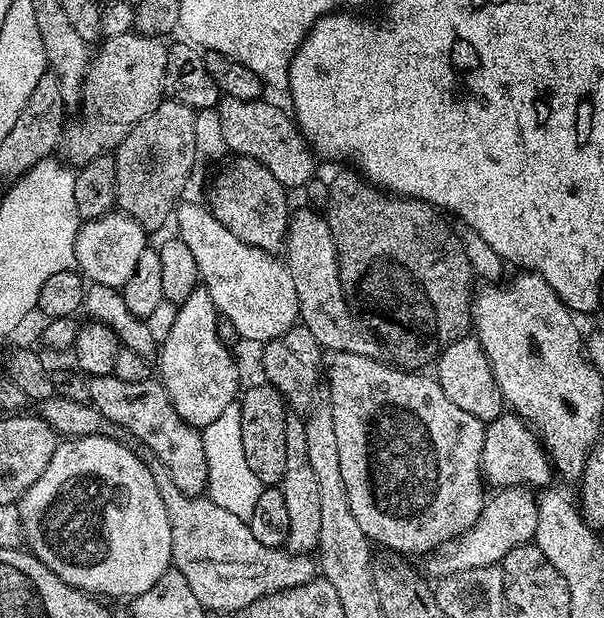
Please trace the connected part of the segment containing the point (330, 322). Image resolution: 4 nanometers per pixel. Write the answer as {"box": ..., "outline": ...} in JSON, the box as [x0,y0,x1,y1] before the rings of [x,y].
{"box":[286,208,382,358],"outline":[[[307,208],[300,209],[297,213],[295,210],[289,216],[286,242],[286,264],[294,279],[294,291],[298,291],[299,324],[307,327],[310,335],[314,335],[321,350],[379,358],[382,353],[380,338],[367,325],[357,320],[352,306],[348,304],[348,296],[344,293],[338,271],[334,235],[327,220],[321,214],[319,217],[315,208]]]}

